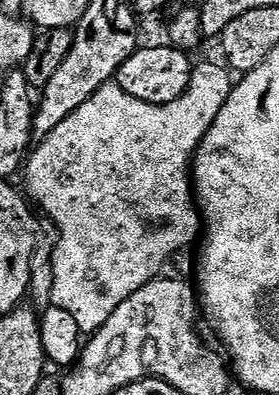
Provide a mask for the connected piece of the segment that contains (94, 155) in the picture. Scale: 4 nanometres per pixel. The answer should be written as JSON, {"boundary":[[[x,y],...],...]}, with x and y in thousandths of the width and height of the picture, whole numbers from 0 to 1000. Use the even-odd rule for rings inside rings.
{"boundary":[[[706,154],[688,170],[688,200],[674,215],[674,230],[652,243],[638,243],[638,253],[624,253],[591,268],[523,263],[509,253],[480,253],[480,243],[452,243],[452,233],[437,233],[430,218],[412,213],[380,215],[351,233],[337,233],[337,243],[323,243],[323,253],[308,253],[308,263],[294,263],[294,273],[280,273],[251,294],[237,294],[237,304],[222,304],[222,314],[208,314],[208,324],[194,324],[194,334],[179,334],[179,344],[140,352],[125,362],[122,377],[97,392],[97,499],[133,524],[143,519],[158,529],[154,549],[168,559],[190,562],[201,585],[215,592],[201,635],[186,651],[186,666],[194,668],[186,772],[222,780],[222,790],[251,790],[265,800],[265,810],[280,810],[290,848],[326,851],[341,846],[351,830],[366,830],[366,820],[380,820],[380,810],[394,810],[394,800],[409,800],[409,780],[423,780],[423,770],[437,770],[437,759],[466,759],[466,749],[480,749],[480,739],[495,739],[495,729],[559,711],[591,691],[588,671],[613,658],[616,643],[638,641],[656,623],[674,623],[699,603],[706,610],[720,600],[724,552],[706,524],[692,519],[695,471],[681,458],[681,433],[703,397],[706,375],[724,365],[738,334],[753,334],[767,304],[781,304],[781,284],[796,284],[810,253],[832,238],[839,215],[839,197],[821,170],[785,154],[778,157]]]}

